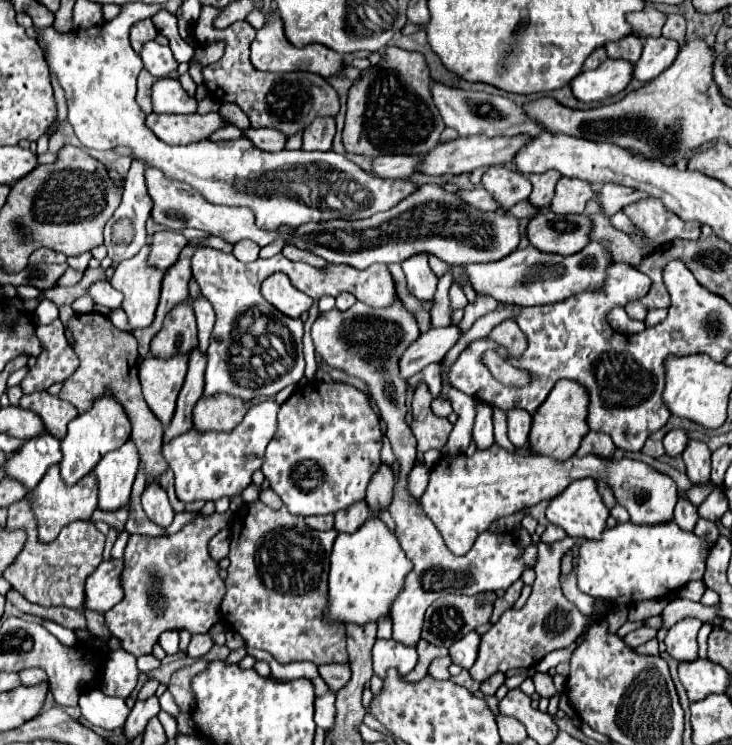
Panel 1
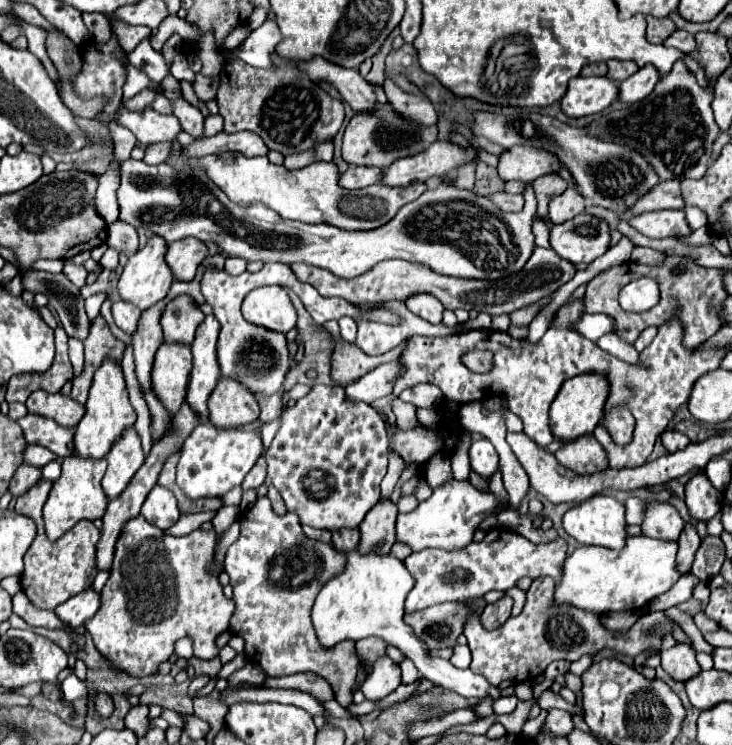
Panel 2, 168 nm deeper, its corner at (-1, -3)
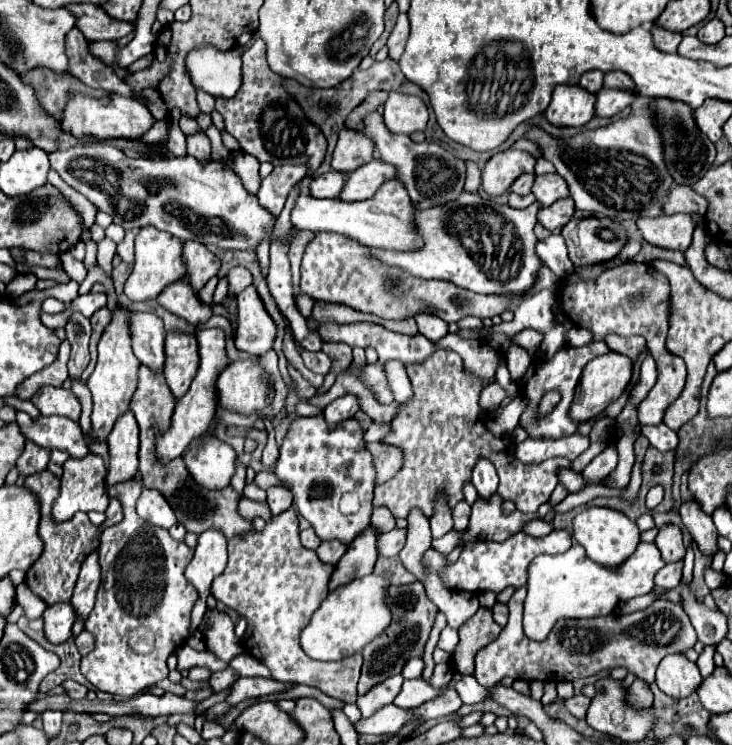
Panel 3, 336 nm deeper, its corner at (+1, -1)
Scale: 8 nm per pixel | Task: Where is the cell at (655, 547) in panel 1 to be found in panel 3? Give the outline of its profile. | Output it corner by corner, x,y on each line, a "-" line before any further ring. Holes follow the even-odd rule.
574,543
560,555
538,555
528,569
528,595
524,601
524,633
530,639
544,639
552,623
562,617
600,617
616,609
618,603
646,595
654,589
654,577
664,567
660,549
654,543
638,543
636,551
614,571
586,557
584,547

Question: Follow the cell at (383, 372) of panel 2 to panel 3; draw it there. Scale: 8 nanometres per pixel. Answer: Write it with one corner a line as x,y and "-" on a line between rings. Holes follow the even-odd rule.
344,395
336,401
332,401
326,409
324,409
324,417
328,421
330,427
334,427
336,423
356,415
360,411
360,399
356,395

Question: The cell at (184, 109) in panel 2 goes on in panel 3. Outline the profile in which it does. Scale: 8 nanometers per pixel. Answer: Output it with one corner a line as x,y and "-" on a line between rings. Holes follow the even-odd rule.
204,131
188,135
186,147
188,147
188,155
192,155
196,159
210,159
210,141

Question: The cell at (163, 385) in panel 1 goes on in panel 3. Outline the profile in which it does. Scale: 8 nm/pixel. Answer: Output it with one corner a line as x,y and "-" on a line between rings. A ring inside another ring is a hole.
180,331
166,333
166,361
164,361
164,377
176,399
182,399
196,375
198,351
196,337

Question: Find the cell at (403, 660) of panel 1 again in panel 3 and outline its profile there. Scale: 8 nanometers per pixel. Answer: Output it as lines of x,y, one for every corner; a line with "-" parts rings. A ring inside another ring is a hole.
388,677
386,681
382,681
382,683
378,683
376,687
372,687
366,695
358,697
358,701
356,701
358,707
360,707
360,711
362,711
362,717
370,717
370,715
374,715
380,707
392,703
398,693
400,693
400,691
390,691
390,677

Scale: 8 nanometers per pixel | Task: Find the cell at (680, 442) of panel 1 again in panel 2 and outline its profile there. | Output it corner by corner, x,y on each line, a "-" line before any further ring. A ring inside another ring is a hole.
664,431
662,435
660,435
660,439
662,439
662,445
666,447
666,451
668,453
676,453
676,451
680,451
680,449
684,449
688,443
690,443
690,439
686,437
686,435
682,435
682,433
678,433
678,431

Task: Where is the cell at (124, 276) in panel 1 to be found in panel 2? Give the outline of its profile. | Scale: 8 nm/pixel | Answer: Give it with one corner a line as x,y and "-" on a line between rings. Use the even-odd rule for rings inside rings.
154,235
152,239
148,239
144,249
140,249
138,253
132,253
128,257
128,263
126,263
126,267
122,271
122,277
120,277
120,283
118,283
118,291
120,291
124,301
128,301
128,303
136,305
138,309
146,311
166,297
166,293
170,291
170,285
174,281
174,273
170,271
166,259
164,259
166,249
168,249
168,243
162,237

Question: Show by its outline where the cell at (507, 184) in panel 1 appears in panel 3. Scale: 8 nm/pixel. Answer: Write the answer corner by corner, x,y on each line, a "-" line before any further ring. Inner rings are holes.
524,173
524,175
520,175
520,177
512,183
510,191
512,191
512,193
518,193
518,195
528,195
530,189
532,189
534,177
536,177
536,175
532,175
532,173

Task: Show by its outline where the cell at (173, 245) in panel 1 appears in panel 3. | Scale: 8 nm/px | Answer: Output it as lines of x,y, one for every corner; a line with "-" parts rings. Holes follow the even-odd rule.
184,241
182,259
186,265
186,277
194,291
200,291
206,281
218,273
220,267
218,257
196,241

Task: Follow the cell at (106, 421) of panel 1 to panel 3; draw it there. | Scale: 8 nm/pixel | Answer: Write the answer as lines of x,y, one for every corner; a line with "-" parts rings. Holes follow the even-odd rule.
118,307
116,313
112,315
110,327
104,331
104,335
98,343
98,363
86,383
90,387
92,399
94,399
94,411
90,415
92,431
88,435
90,441
104,441
108,437
108,433
112,431
116,419
130,409
130,399
136,389
138,365
140,365
140,361
132,353
130,339
128,339
128,311

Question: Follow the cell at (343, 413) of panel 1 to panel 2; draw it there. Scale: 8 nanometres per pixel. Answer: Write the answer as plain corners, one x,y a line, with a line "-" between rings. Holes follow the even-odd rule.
314,385
312,391
290,407
280,429
264,455
268,461
268,477
280,491
288,511
300,517
302,525
316,529
356,529
366,513
380,501
380,481
388,467
388,435
382,417
366,403
350,403
338,385

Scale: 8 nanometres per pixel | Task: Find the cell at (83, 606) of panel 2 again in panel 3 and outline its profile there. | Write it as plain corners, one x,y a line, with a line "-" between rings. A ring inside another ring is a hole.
56,603
44,611
44,631
48,641
62,643
72,637
72,623
76,621
76,611
72,603

